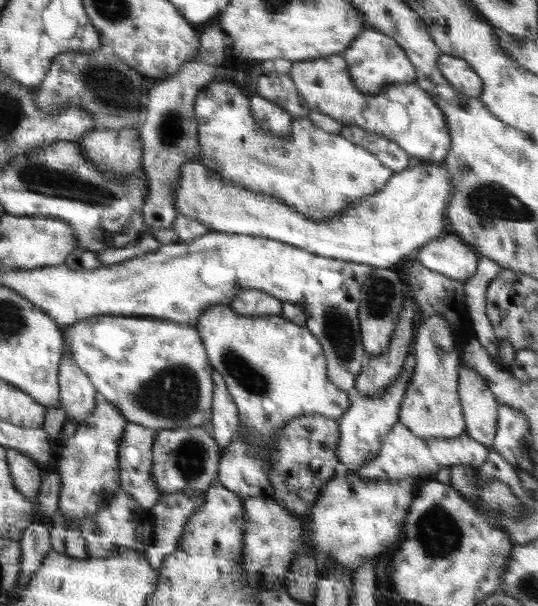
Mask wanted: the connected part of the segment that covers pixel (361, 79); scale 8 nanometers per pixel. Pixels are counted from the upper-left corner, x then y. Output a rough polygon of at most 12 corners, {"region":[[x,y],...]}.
{"region":[[362,28],[342,56],[366,96],[412,83],[416,67],[389,34]]}

